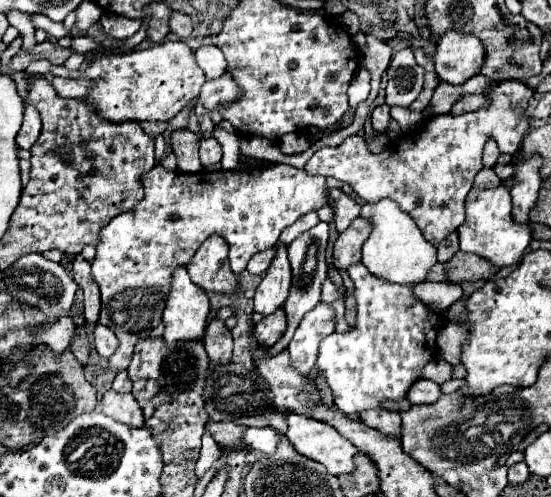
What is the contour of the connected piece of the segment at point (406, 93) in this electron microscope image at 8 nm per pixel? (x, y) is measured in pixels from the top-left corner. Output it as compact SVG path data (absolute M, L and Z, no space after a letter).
M412 48L398 50L386 70L386 104L388 106L410 106L424 84L424 68L416 64Z

